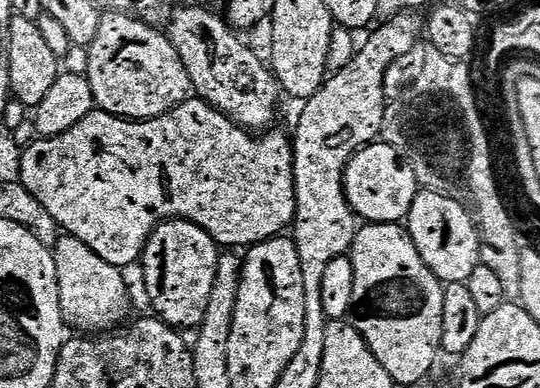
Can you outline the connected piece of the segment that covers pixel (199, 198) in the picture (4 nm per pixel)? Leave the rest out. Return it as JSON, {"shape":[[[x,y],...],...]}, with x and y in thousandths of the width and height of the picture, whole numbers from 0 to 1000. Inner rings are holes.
{"shape":[[[346,258],[335,263],[322,284],[300,294],[294,304],[272,304],[269,309],[243,309],[217,304],[211,294],[200,294],[193,284],[176,281],[172,291],[148,309],[130,338],[100,356],[72,353],[56,379],[48,376],[41,389],[41,420],[37,423],[39,472],[74,521],[81,536],[107,572],[109,585],[124,606],[146,613],[169,644],[200,673],[202,680],[220,691],[257,673],[265,655],[265,637],[274,611],[272,595],[263,595],[256,580],[263,562],[293,559],[293,567],[343,567],[361,572],[370,588],[383,593],[396,621],[411,639],[461,639],[500,613],[517,611],[522,593],[539,580],[544,567],[548,523],[544,515],[544,379],[539,358],[509,340],[493,340],[483,351],[472,351],[465,338],[441,325],[422,296],[411,294],[398,273],[372,258]],[[204,570],[228,582],[228,593],[202,593]]]}

